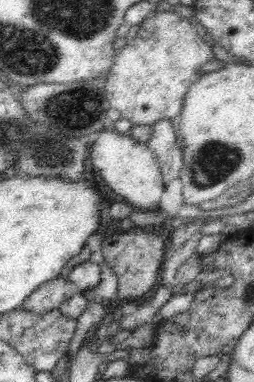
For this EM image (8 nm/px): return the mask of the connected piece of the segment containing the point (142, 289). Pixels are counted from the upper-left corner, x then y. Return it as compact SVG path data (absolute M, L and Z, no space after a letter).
M132 229L124 234L112 234L102 241L101 253L105 262L117 275L119 286L117 299L140 302L145 294L155 286L157 274L165 260L167 244L152 234L150 229Z

